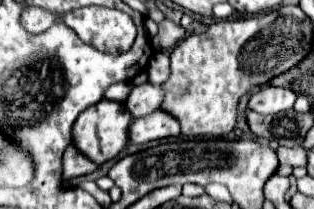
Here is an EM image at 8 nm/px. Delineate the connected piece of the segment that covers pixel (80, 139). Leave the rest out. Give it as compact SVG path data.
M100 100L98 104L92 104L90 108L86 108L86 112L82 112L82 116L78 116L78 120L74 122L74 128L72 128L74 142L72 144L82 154L86 154L86 158L90 158L94 164L104 164L112 158L116 158L120 154L120 150L128 144L130 122L132 122L132 116L130 116L130 112L126 112L124 104Z

